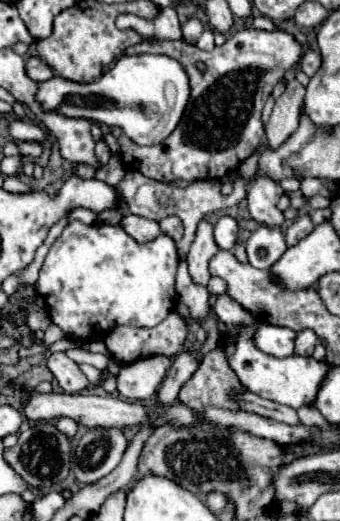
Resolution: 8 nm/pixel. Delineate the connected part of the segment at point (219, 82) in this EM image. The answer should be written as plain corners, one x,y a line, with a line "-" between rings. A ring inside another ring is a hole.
244,28
210,52
204,52
186,40
164,40
132,46
126,54
166,54
176,58
190,78
190,100
176,130
156,146
136,146
120,128
112,128
112,134
120,142
122,164
126,170
136,170
160,182
192,182
214,176
222,178
252,154
264,136
264,124
260,120
262,106
272,88
294,64
298,64
302,52
294,36
284,30
264,32
-
198,60
206,64
206,72
200,72
194,66

